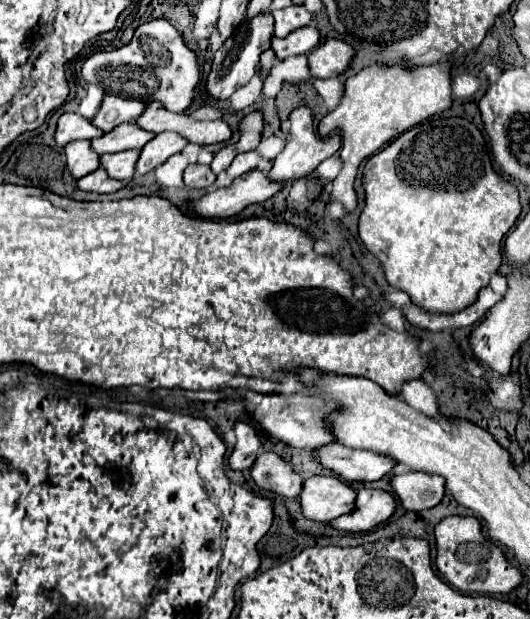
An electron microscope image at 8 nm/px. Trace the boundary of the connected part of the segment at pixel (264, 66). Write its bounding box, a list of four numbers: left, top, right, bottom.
[258,48,276,78]

